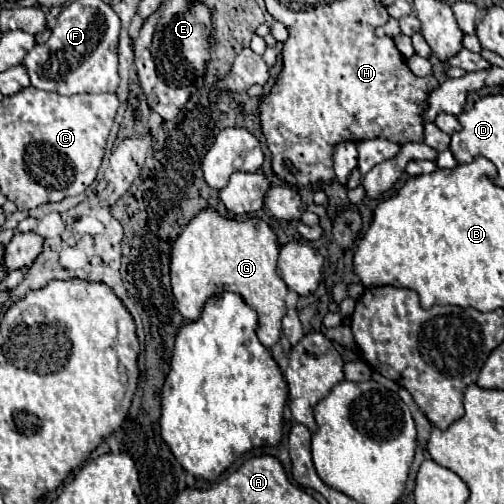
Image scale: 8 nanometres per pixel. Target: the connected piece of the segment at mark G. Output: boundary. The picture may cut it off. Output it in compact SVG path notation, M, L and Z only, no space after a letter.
M201 210L181 232L181 236L173 244L173 254L171 254L171 286L173 294L177 298L177 308L183 314L185 320L197 320L201 316L201 310L205 302L221 292L235 292L239 294L259 316L259 326L257 326L257 336L265 348L271 350L273 344L277 344L281 336L281 318L287 314L285 306L285 296L287 296L287 286L285 282L277 276L275 266L277 266L277 256L279 256L279 244L275 232L257 218L249 218L245 222L237 222L231 218L223 218L217 210Z

